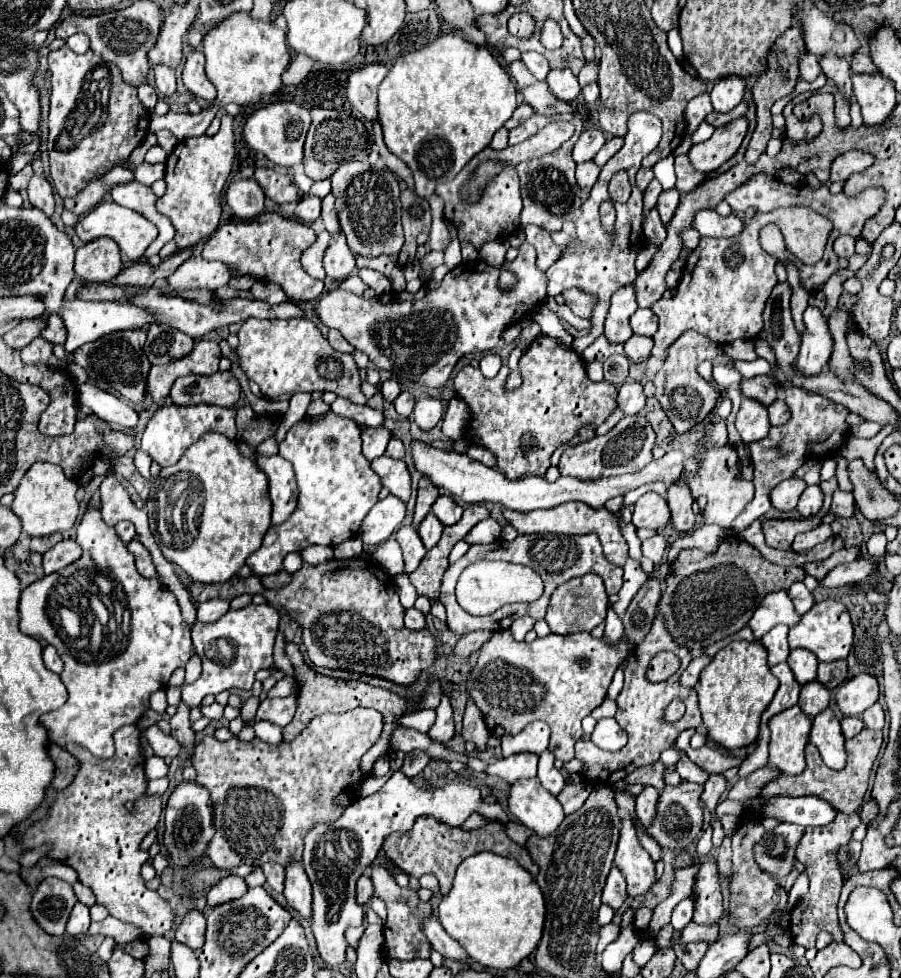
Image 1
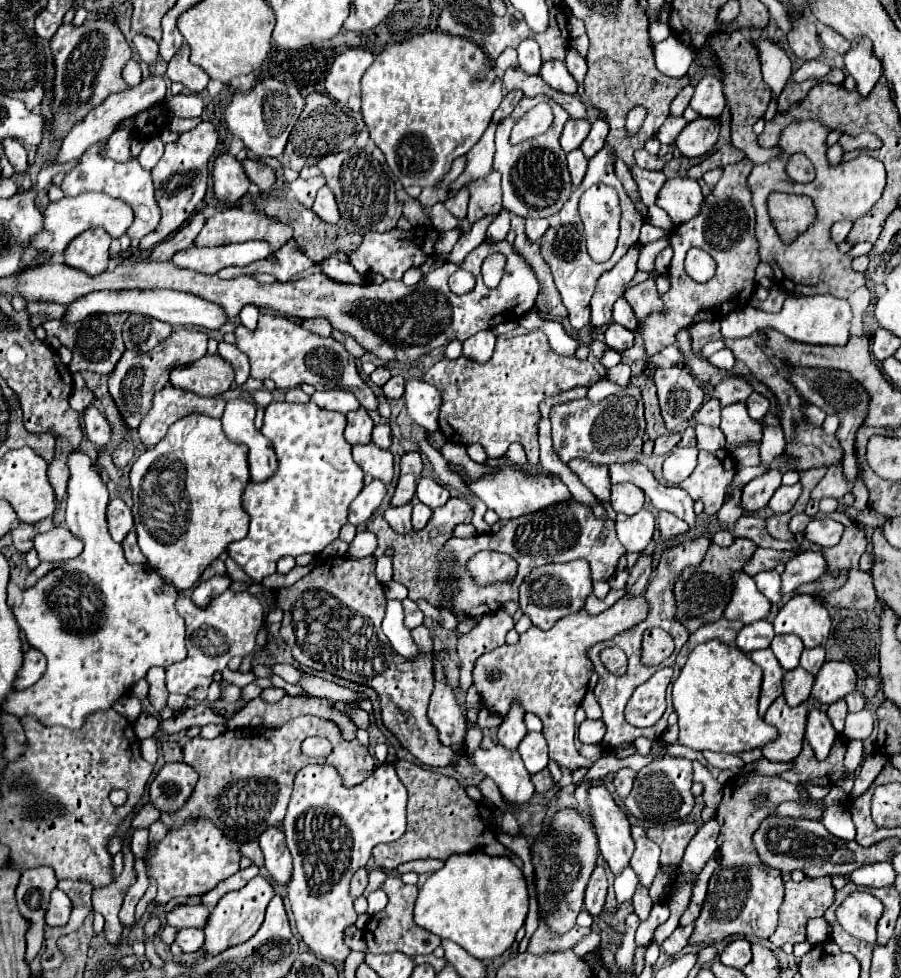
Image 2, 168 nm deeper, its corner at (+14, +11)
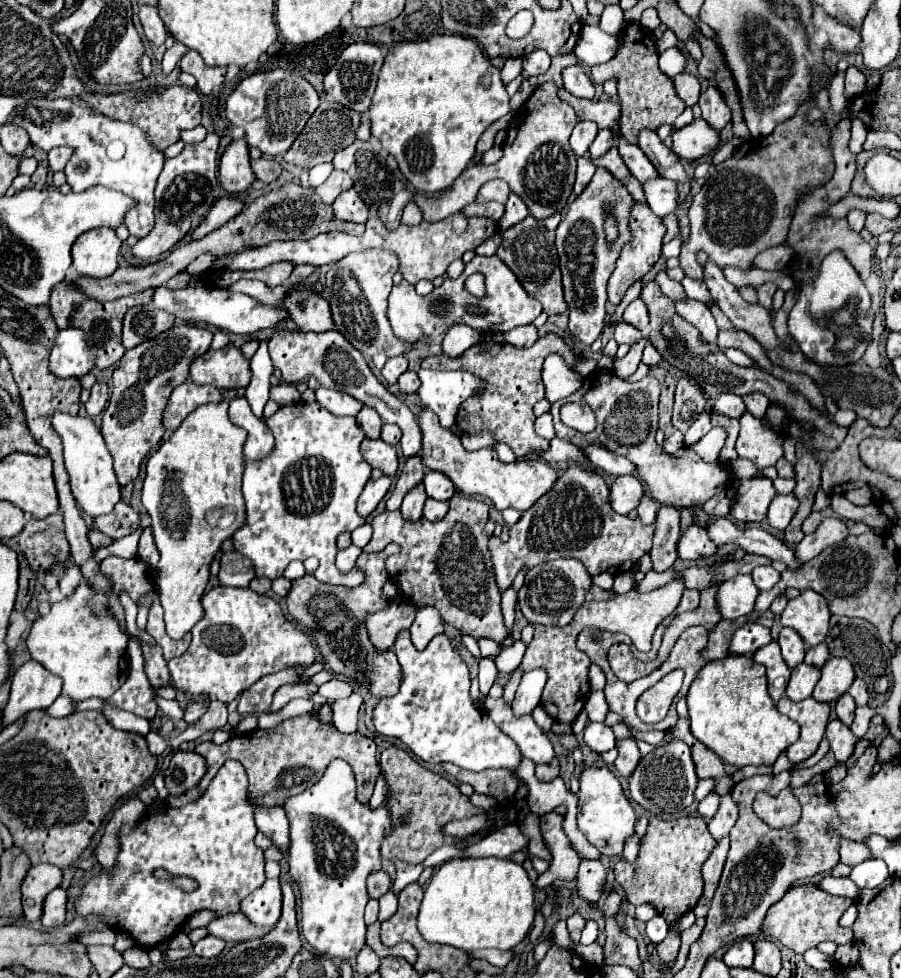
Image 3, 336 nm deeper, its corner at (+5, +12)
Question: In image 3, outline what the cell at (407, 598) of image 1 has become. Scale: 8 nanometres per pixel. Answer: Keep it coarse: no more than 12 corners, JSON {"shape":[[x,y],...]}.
{"shape":[[447,635],[395,647],[403,677],[373,725],[427,763],[521,761],[469,695]]}

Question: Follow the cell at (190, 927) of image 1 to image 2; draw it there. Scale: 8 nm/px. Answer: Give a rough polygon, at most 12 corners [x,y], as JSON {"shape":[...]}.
{"shape":[[182,928],[174,944],[182,952],[196,952],[204,944],[200,928]]}

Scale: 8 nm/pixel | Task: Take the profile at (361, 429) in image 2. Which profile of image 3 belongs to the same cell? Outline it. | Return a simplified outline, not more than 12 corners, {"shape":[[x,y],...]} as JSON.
{"shape":[[363,407],[357,423],[369,439],[379,439],[383,421],[371,407]]}

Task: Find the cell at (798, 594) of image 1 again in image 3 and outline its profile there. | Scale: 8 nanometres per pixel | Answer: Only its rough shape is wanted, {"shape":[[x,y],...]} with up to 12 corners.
{"shape":[[771,565],[751,571],[759,591],[769,589],[779,581]]}

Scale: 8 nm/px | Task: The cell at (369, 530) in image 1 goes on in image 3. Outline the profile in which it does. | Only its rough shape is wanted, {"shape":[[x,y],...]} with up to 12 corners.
{"shape":[[391,477],[369,479],[357,501],[357,513],[367,517],[383,499]]}

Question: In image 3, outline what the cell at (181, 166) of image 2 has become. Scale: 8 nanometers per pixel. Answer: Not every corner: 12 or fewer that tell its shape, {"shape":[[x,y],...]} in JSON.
{"shape":[[215,133],[167,159],[155,227],[133,255],[161,259],[219,193]]}

